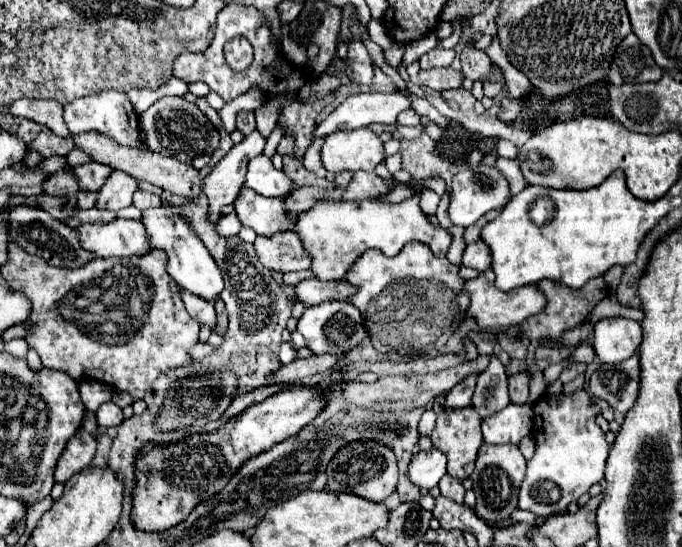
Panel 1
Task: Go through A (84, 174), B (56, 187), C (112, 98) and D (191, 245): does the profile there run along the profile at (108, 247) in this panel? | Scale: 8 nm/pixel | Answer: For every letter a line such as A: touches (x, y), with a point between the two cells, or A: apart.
A: apart
B: apart
C: apart
D: touches (146, 234)

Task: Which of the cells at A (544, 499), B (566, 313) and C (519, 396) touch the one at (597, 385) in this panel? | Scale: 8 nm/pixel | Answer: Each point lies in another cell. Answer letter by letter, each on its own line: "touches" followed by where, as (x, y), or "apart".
A: touches (593, 396)
B: apart
C: apart

